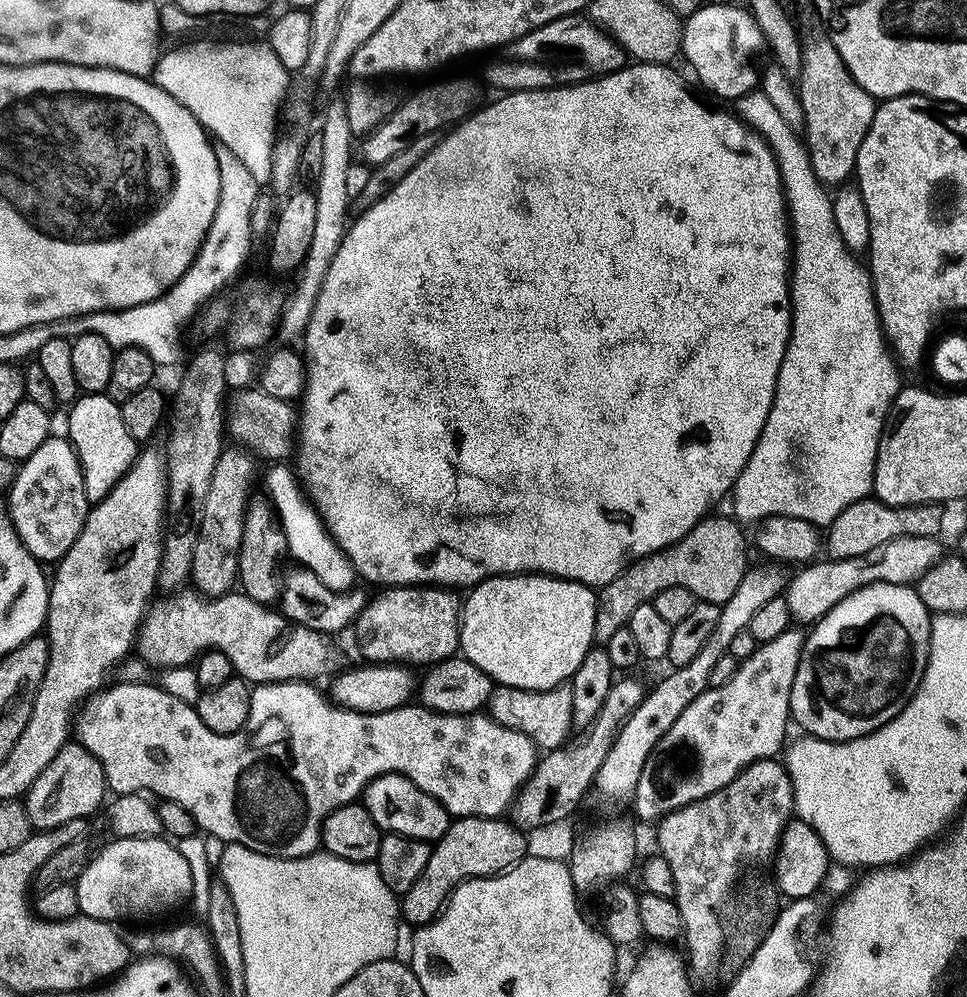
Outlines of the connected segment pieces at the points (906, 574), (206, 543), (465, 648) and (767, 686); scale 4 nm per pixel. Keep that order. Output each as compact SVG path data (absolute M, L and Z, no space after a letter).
M903 536L890 542L882 542L882 546L874 546L866 550L866 554L858 554L854 558L820 558L803 565L797 571L800 573L793 580L791 577L786 584L786 599L793 621L797 625L810 626L821 620L835 604L842 602L842 598L871 584L915 585L916 581L922 578L922 574L926 574L926 570L930 570L940 560L940 542L934 536Z
M243 446L225 447L214 466L207 491L197 541L194 542L191 583L204 598L224 596L238 584L238 558L244 529L244 509L248 507L252 483L256 480L257 457Z
M539 574L489 576L463 597L460 652L497 685L539 692L559 688L571 681L574 670L582 666L582 658L586 658L594 646L595 613L596 592L586 584Z
M789 630L782 633L778 638L774 638L770 642L759 645L754 650L754 654L750 654L750 658L739 661L739 668L733 677L730 678L725 685L720 688L709 687L707 692L703 692L698 698L694 698L694 702L690 702L690 706L686 706L686 710L682 710L682 714L678 714L678 722L674 722L674 726L670 726L666 737L666 748L668 744L668 764L664 764L660 768L660 784L651 778L645 778L638 782L636 791L634 793L634 801L636 800L636 812L644 820L655 821L657 818L664 815L666 812L672 811L674 808L681 808L682 805L688 804L692 800L701 800L710 794L714 794L722 786L726 786L737 776L742 769L747 768L748 765L754 763L755 760L766 760L777 755L776 751L783 749L786 744L784 735L788 732L788 724L790 725L790 713L788 707L790 706L790 690L794 682L794 674L798 670L798 662L800 661L800 649L804 647L805 633L800 630Z

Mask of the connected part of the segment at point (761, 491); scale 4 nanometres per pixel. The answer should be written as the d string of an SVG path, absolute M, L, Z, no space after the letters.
M763 95L737 100L731 108L732 122L758 148L762 148L761 153L776 185L782 242L790 254L792 333L778 370L776 397L766 418L766 426L754 446L754 454L750 454L750 462L746 462L742 474L736 479L730 500L736 503L734 516L740 522L759 522L766 516L793 516L817 526L827 526L842 514L846 506L865 499L872 492L880 438L902 381L896 373L897 361L880 328L880 311L876 308L876 295L872 293L872 277L840 238L829 193L824 193L805 149L790 140L790 134L786 134L785 127L778 122L770 102Z

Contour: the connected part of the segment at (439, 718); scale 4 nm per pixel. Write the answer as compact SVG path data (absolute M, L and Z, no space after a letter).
M281 680L271 684L256 684L252 688L250 698L250 710L243 728L236 732L215 732L204 724L193 705L179 701L172 693L168 693L161 686L152 684L116 684L105 687L103 690L91 695L84 701L74 720L74 736L89 754L104 767L104 783L113 793L139 793L149 794L153 792L161 801L169 800L182 806L192 816L195 827L201 833L209 836L217 836L224 840L225 845L241 844L255 852L261 852L267 856L280 856L283 860L296 860L299 856L308 856L311 852L321 847L320 828L324 824L324 817L329 816L336 808L344 804L351 804L363 793L370 781L379 776L385 776L388 772L396 772L407 780L412 780L414 786L418 786L426 794L430 794L445 810L449 817L462 816L494 816L503 817L509 811L510 805L515 801L517 792L524 787L524 783L532 777L532 771L538 761L538 749L532 739L518 730L504 728L498 722L494 722L487 714L456 715L454 713L438 713L412 702L402 708L395 708L389 712L378 714L366 714L365 712L352 712L348 708L341 708L339 704L332 703L331 699L323 691L316 689L317 685L302 680Z

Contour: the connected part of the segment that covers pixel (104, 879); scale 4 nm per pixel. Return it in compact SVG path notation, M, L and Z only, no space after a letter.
M159 835L154 836L136 836L126 837L124 839L113 839L110 844L106 845L100 853L98 851L91 857L91 860L82 870L81 874L74 881L74 887L76 889L76 897L78 898L78 906L80 912L83 915L88 915L87 918L92 922L117 922L116 920L144 920L147 916L156 916L159 912L168 912L171 908L176 908L185 899L186 901L192 895L192 883L194 881L194 873L190 870L190 865L186 862L186 859L182 858L182 854L179 853L177 845L173 843L171 839L161 838Z

